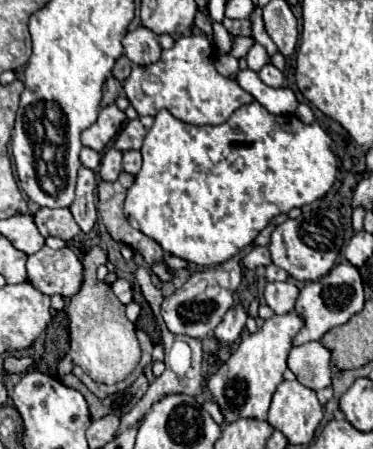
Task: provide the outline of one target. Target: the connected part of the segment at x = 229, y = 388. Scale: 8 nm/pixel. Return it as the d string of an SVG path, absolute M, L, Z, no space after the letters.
M290 311L286 315L274 315L264 321L260 331L250 333L240 339L236 349L232 351L230 359L216 371L214 377L208 381L208 389L214 395L216 403L220 405L224 419L236 421L240 417L256 417L266 419L268 407L276 387L284 381L282 373L286 371L286 361L292 349L292 341L298 331L304 327L304 319Z

